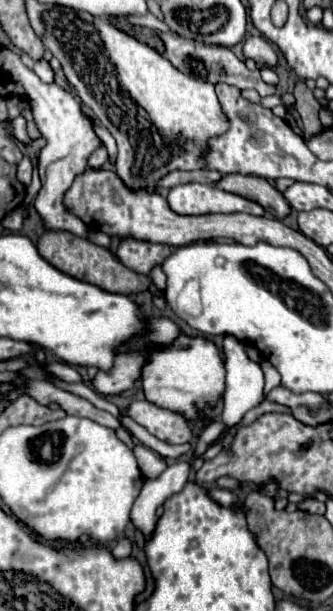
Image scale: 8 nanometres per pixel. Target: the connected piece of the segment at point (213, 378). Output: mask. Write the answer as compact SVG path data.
M182 335L170 349L152 351L150 361L142 369L142 385L146 399L158 407L182 413L186 419L196 419L200 409L214 407L224 393L224 359L212 341Z

